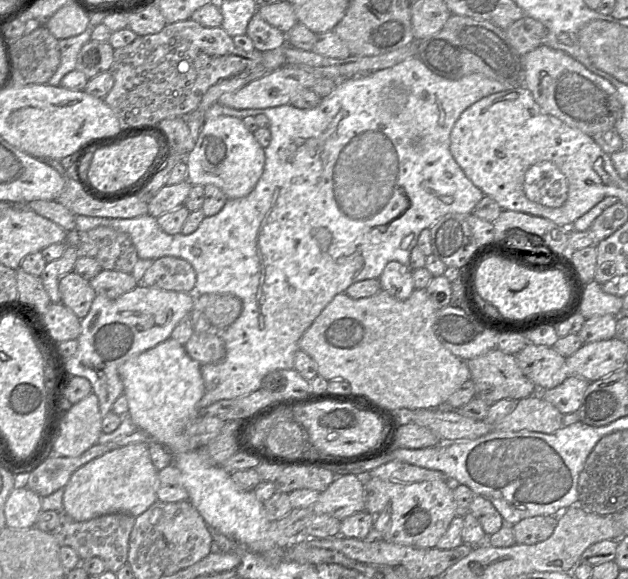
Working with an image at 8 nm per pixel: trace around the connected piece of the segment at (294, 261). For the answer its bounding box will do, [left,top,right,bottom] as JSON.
[75,56,512,411]

